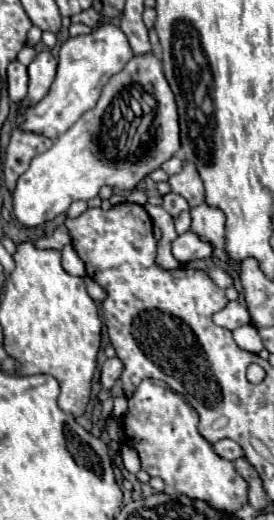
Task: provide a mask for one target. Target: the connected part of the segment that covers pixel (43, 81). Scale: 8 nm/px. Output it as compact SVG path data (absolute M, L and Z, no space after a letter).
M40 51L34 61L28 65L28 99L38 103L50 89L50 83L56 75L56 59L50 51Z

